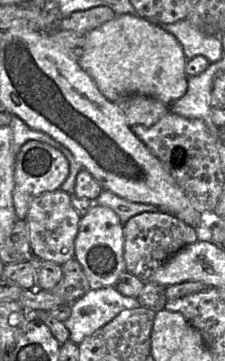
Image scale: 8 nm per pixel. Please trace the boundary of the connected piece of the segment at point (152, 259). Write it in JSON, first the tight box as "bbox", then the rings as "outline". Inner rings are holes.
{"bbox":[123,212,198,281],"outline":[[[142,212],[123,224],[126,271],[143,281],[152,281],[154,272],[173,254],[198,241],[196,229],[170,212]]]}

